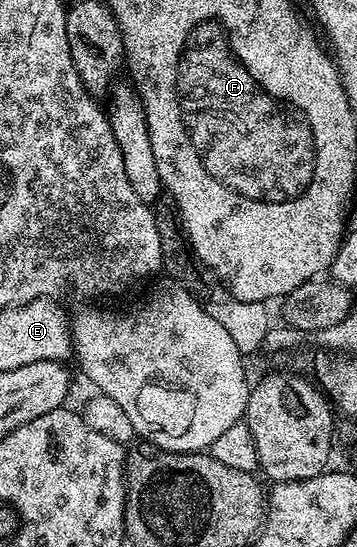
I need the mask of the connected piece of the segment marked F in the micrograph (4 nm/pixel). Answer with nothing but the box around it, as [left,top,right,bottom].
[174,23,320,207]

